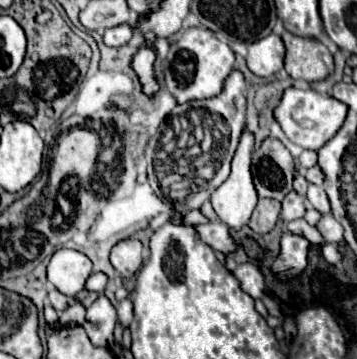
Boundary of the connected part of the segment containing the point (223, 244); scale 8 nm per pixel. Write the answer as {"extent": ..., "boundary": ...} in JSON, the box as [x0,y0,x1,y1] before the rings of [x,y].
{"extent":[195,223,235,255],"boundary":[[[199,223],[199,225],[195,225],[195,229],[197,229],[197,235],[201,237],[201,241],[205,241],[211,249],[221,251],[223,255],[227,255],[229,251],[235,249],[229,229],[223,223]]]}

